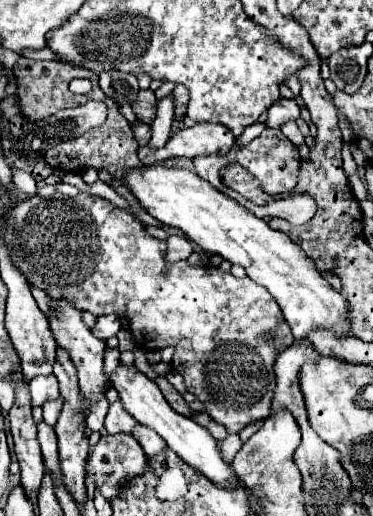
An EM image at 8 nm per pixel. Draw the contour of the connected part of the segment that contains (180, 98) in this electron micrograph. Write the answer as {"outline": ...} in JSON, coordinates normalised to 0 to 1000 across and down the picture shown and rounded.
{"outline":[[[475,165],[464,172],[464,184],[469,184],[469,227],[491,231],[496,227],[496,207],[501,207],[501,196],[507,196],[507,176],[501,176],[496,165]]]}

